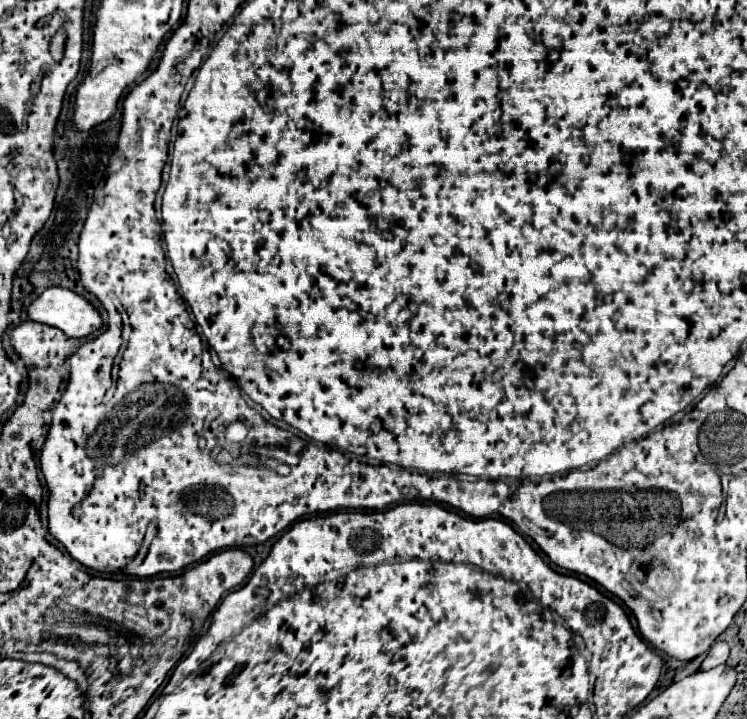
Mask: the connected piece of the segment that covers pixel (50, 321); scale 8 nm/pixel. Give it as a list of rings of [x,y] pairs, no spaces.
[[[66,288],[44,290],[28,308],[28,318],[62,330],[70,338],[92,336],[102,328],[100,312]]]

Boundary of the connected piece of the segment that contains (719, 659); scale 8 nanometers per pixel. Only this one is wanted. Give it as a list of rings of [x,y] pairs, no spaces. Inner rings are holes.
[[[716,642],[716,644],[710,648],[708,656],[704,658],[700,670],[710,670],[710,668],[716,668],[718,664],[724,664],[724,662],[728,660],[728,652],[730,652],[730,648],[728,648],[726,642]]]

